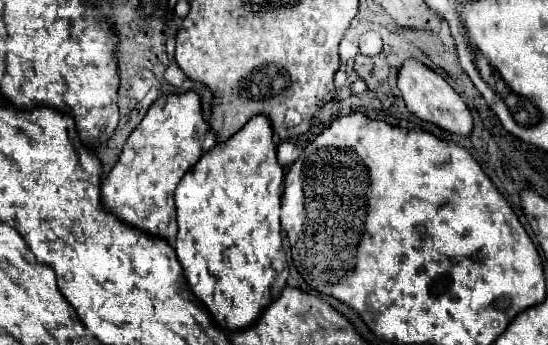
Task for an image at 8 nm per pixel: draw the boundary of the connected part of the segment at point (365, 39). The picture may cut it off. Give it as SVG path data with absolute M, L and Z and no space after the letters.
M366 32L360 36L358 40L358 46L360 46L360 52L366 54L366 56L376 56L382 52L382 38L376 34L376 32Z

